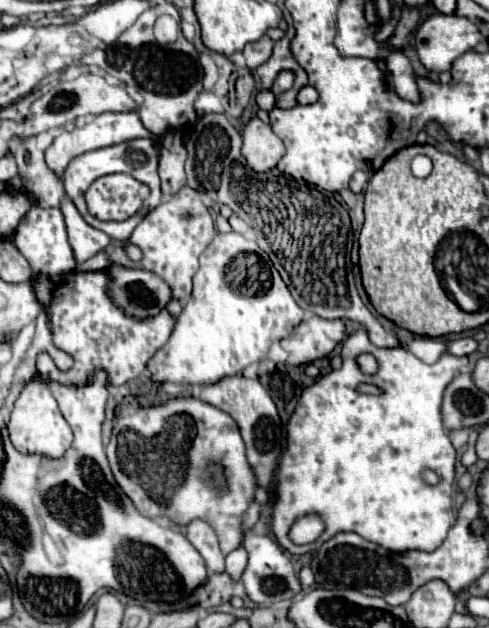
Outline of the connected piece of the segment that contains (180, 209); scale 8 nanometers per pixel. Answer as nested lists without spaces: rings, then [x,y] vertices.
[[[183,187],[179,193],[175,193],[171,199],[163,201],[159,207],[151,209],[147,217],[135,227],[135,231],[129,237],[129,243],[137,245],[143,253],[143,259],[139,263],[133,263],[121,245],[113,249],[113,263],[131,267],[131,269],[145,269],[155,275],[159,275],[173,291],[173,299],[185,301],[191,293],[191,279],[199,269],[199,255],[203,249],[211,243],[215,237],[215,221],[209,215],[209,209],[201,203],[197,193],[189,187]]]

